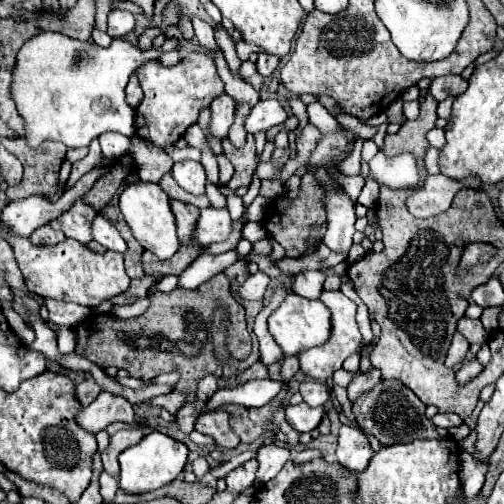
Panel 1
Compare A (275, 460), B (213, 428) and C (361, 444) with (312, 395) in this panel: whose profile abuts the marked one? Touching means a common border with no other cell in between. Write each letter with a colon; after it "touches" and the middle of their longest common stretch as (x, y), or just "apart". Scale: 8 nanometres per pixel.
A: apart
B: apart
C: apart

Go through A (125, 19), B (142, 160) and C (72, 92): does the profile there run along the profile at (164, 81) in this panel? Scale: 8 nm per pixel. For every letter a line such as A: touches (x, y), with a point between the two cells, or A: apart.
A: apart
B: touches (148, 142)
C: touches (134, 120)

